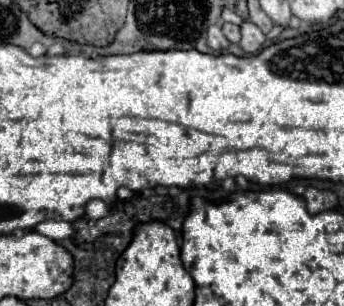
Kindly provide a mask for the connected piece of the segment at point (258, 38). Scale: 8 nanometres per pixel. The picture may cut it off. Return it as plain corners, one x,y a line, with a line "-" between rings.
249,19
247,21
243,21
241,25
239,25
239,29
241,29
241,41
239,41
239,45
247,51
247,53
257,53
261,47
263,47
263,43
265,43
265,35
263,35
263,31
255,25
255,23
251,23

